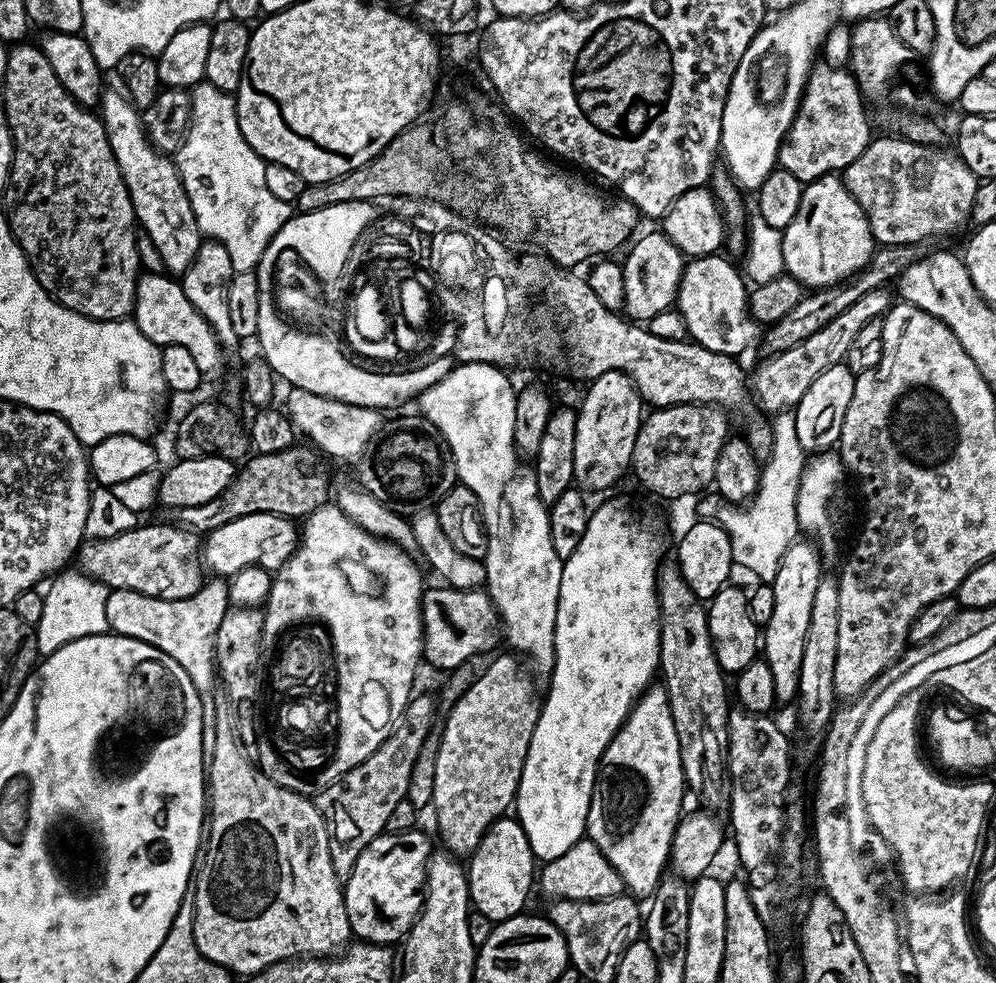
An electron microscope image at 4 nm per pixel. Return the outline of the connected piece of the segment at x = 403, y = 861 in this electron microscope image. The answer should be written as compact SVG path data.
M385 831L358 854L354 870L342 884L346 914L357 941L392 946L395 940L407 937L412 923L419 918L424 906L428 858L434 851L427 834L420 831Z

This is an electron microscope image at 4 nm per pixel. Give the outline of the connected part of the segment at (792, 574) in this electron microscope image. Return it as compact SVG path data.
M808 538L797 539L786 550L778 566L778 574L770 582L774 590L774 610L770 622L762 628L762 658L774 674L774 694L781 705L791 705L800 691L802 654L806 651L806 630L810 626L810 613L814 607L814 594L822 575L822 553Z

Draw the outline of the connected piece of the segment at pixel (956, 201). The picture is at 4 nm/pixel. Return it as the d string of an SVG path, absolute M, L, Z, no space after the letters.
M889 134L881 140L880 137L873 138L866 150L862 150L862 154L858 154L858 158L854 158L854 162L844 168L844 185L848 187L850 194L854 194L858 206L862 206L870 222L872 239L877 245L928 242L931 236L956 232L964 223L969 223L978 183L976 175L963 164L959 155L944 151L948 150L940 146L922 146L918 142L910 142Z

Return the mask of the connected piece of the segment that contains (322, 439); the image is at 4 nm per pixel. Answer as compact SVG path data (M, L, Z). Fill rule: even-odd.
M289 387L287 391L286 415L288 419L292 421L301 437L309 436L313 440L311 443L321 453L324 451L326 455L333 456L336 460L356 462L365 452L369 451L370 445L373 443L372 435L380 428L381 413L377 409L338 402L334 398L326 398L322 394L310 394L310 390L301 388Z

